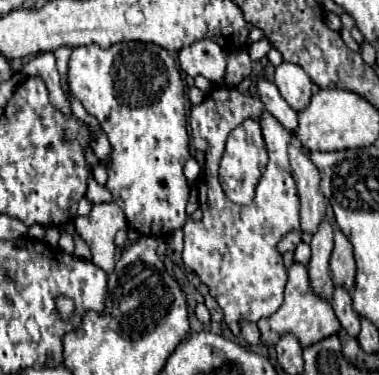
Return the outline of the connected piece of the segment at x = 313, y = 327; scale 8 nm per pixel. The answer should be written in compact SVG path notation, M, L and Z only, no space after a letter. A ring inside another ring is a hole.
M294 262L292 268L288 270L288 282L286 282L286 290L284 290L284 304L278 308L278 312L274 312L266 322L260 320L258 328L260 334L266 334L266 340L262 340L266 346L274 344L276 340L280 340L284 334L294 334L302 346L310 346L320 342L322 338L328 338L332 334L338 334L340 330L340 320L336 318L330 300L320 298L320 294L316 294L310 286L310 278L308 278L308 268L304 264ZM266 324L266 330L264 330Z

